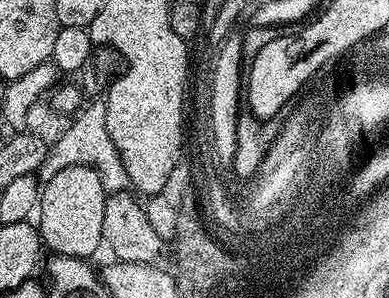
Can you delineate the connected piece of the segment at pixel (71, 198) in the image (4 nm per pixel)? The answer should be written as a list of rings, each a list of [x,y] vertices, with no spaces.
[[[75,166],[59,171],[51,180],[44,183],[43,189],[40,191],[39,215],[41,214],[41,222],[39,221],[39,233],[46,251],[52,252],[54,255],[62,254],[68,258],[84,258],[92,259],[92,254],[97,249],[102,249],[103,239],[103,208],[107,193],[96,171],[87,166]]]

